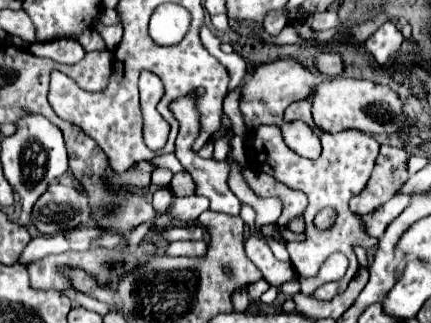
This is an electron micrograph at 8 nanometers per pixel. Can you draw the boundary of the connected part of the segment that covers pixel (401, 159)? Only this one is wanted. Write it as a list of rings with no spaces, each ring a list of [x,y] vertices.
[[[382,145],[368,185],[360,195],[350,199],[350,211],[354,211],[356,215],[364,215],[394,197],[400,185],[408,179],[408,155],[410,153],[402,147]]]

